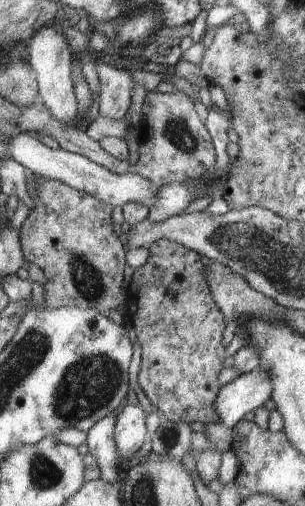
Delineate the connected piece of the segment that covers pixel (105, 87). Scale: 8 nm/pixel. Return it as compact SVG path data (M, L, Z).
M97 57L94 65L97 67L100 80L99 115L107 119L125 119L131 109L131 95L135 89L135 79L129 70L111 67L101 63Z

